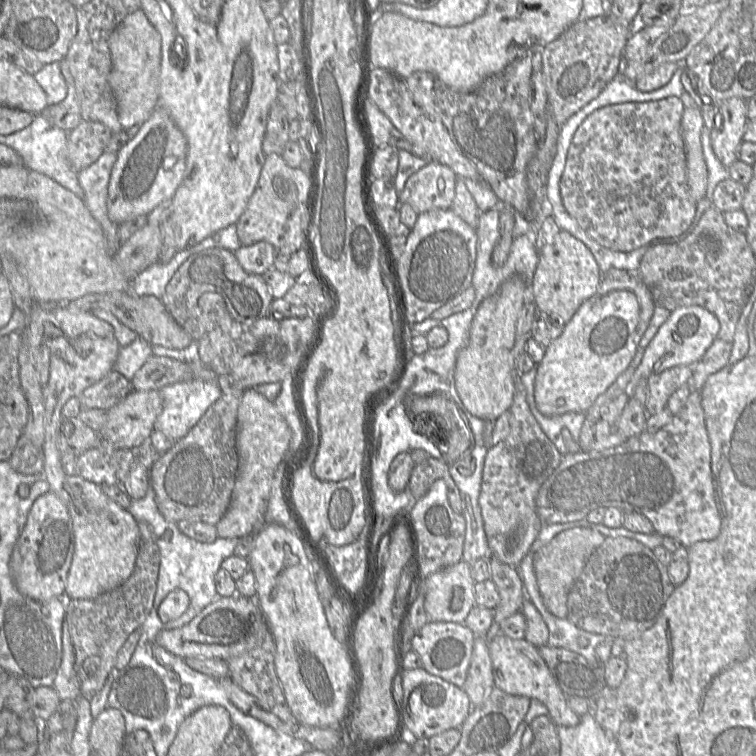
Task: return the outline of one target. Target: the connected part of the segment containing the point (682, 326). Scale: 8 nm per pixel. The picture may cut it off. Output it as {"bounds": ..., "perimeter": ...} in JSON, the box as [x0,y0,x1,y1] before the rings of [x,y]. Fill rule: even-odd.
{"bounds":[627,306,720,396],"perimeter":[[[686,306],[672,311],[646,347],[641,363],[627,385],[627,396],[634,395],[634,389],[642,379],[648,379],[651,375],[674,366],[695,365],[713,343],[719,329],[720,324],[716,316],[701,306]]]}

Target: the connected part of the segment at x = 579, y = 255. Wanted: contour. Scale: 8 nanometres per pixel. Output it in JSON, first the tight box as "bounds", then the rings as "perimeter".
{"bounds":[530,230,602,328],"perimeter":[[[560,230],[538,257],[530,282],[530,296],[537,309],[545,312],[555,325],[564,328],[581,304],[597,292],[602,272],[588,247],[565,230]]]}

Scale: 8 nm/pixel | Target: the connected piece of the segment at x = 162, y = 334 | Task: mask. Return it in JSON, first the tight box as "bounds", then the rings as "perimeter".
{"bounds":[68,291,193,349],"perimeter":[[[133,291],[88,294],[69,302],[68,306],[70,309],[78,309],[82,312],[92,312],[95,309],[106,310],[150,345],[159,345],[169,349],[183,349],[193,341],[190,335],[174,320],[163,302],[152,295],[138,296]]]}

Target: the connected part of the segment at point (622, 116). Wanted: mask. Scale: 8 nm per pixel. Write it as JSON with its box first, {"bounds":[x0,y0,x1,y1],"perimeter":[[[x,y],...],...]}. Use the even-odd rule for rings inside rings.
{"bounds":[560,96,697,252],"perimeter":[[[675,96],[655,101],[607,105],[588,115],[575,131],[568,149],[565,168],[560,178],[560,195],[569,215],[576,220],[581,229],[591,239],[601,246],[613,251],[630,252],[658,238],[678,237],[689,228],[696,213],[697,202],[691,197],[687,184],[686,152],[681,133],[681,119],[684,108],[681,98]]]}

